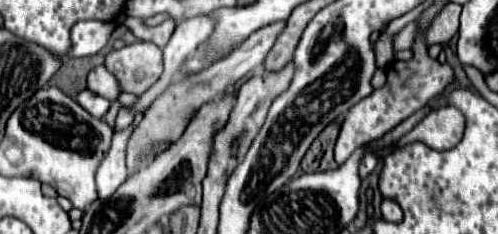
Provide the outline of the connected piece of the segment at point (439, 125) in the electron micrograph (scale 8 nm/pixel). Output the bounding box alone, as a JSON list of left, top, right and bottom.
[397,106,465,150]

